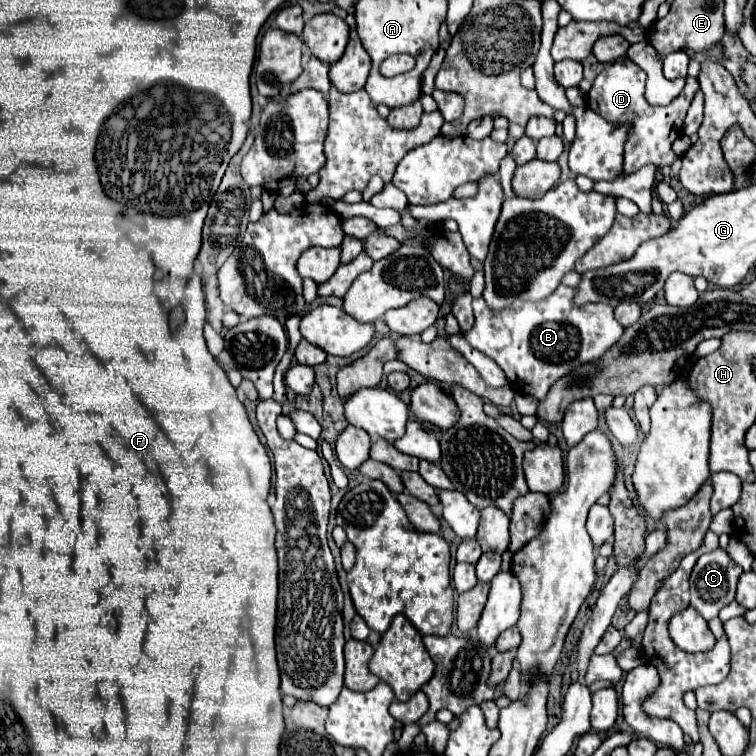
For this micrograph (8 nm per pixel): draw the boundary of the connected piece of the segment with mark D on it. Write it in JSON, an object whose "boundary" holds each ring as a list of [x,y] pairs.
{"boundary":[[[621,57],[597,75],[597,79],[593,81],[591,91],[587,93],[587,105],[611,123],[625,123],[625,121],[633,123],[633,129],[629,131],[629,139],[625,143],[625,173],[633,173],[647,163],[655,163],[659,167],[665,167],[665,165],[673,163],[673,159],[677,157],[671,151],[671,143],[677,137],[677,133],[673,135],[675,119],[681,117],[685,107],[691,105],[697,91],[699,91],[699,81],[695,77],[687,77],[685,89],[677,99],[673,99],[665,107],[653,107],[645,101],[643,71],[635,63],[631,63],[629,59]]]}

